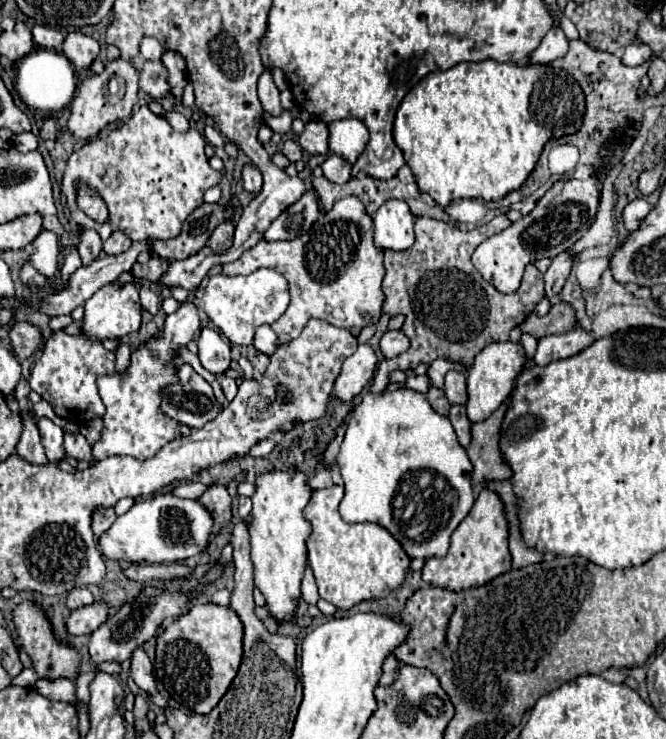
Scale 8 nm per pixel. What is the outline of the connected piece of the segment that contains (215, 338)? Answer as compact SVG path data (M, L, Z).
M202 328L198 338L198 356L212 374L224 374L230 366L230 342L214 328Z

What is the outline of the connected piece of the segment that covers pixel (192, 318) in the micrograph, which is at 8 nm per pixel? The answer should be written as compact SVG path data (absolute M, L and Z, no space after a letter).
M192 300L180 304L174 314L166 316L164 336L150 338L136 352L132 352L132 362L126 374L102 376L98 378L98 392L106 406L104 414L104 430L102 438L92 446L92 454L96 460L108 456L134 456L134 458L150 458L154 456L166 442L180 436L178 422L166 418L160 410L160 388L176 382L174 374L174 356L178 356L178 348L188 344L194 338L194 332L200 328L198 308Z

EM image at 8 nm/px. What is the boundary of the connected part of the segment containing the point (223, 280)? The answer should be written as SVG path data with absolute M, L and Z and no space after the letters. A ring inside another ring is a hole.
M260 268L248 276L210 276L200 300L200 308L212 320L212 324L238 346L250 346L254 330L262 324L276 322L290 302L290 292L286 280L270 268Z

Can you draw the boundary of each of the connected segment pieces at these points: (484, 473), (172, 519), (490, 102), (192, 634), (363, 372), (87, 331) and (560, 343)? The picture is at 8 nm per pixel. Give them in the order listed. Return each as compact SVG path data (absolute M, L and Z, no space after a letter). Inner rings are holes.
M506 400L484 422L472 424L472 442L468 446L468 458L474 464L474 472L472 472L474 486L486 480L508 480L510 478L510 468L504 464L500 448L498 448L500 422L504 418L508 404L510 400Z
M156 494L152 498L134 502L126 514L118 516L114 524L98 538L98 546L106 558L120 562L170 564L202 552L208 546L212 526L214 520L210 512L198 500L184 500L172 494Z
M482 60L482 62L460 62L454 68L448 70L436 70L432 74L428 74L422 82L418 82L402 100L398 112L396 112L396 120L394 120L394 140L398 144L398 148L404 154L406 164L412 168L412 174L416 178L416 184L422 192L428 192L436 204L440 204L442 208L448 206L452 200L460 200L460 198L482 198L482 200L500 200L504 198L508 192L520 188L524 184L524 180L528 178L528 174L534 170L538 156L544 148L544 144L552 138L562 138L566 134L574 134L580 124L582 124L582 114L586 110L584 104L584 94L578 86L578 82L574 82L574 78L570 78L570 74L566 74L564 70L554 70L550 64L546 66L538 66L538 64L528 64L528 66L518 66L512 62L496 62L496 60Z
M212 602L208 604L192 604L190 610L182 616L178 616L158 638L156 638L156 662L154 672L156 678L162 682L166 692L184 708L196 712L196 714L208 714L220 698L226 694L230 682L234 680L238 666L242 660L242 622L238 614L234 614L232 608L216 606Z
M360 344L358 350L344 360L342 370L334 382L334 396L342 402L350 402L362 388L374 378L376 354L368 344Z
M132 284L126 286L104 286L92 294L84 304L84 318L80 322L82 334L92 342L102 342L108 338L122 338L130 332L136 332L142 324L142 306L138 300L138 288Z
M574 328L566 334L560 334L560 336L544 336L538 340L538 350L536 350L536 356L534 356L534 362L538 366L546 366L550 364L552 360L562 360L562 358L570 358L578 352L582 352L586 346L590 346L594 342L592 334L582 330L582 328Z

